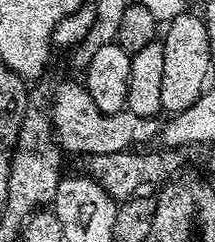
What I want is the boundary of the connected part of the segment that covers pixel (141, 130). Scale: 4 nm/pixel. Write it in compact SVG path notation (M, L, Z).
M66 81L55 93L52 93L53 132L58 145L67 154L108 155L109 153L125 153L135 147L142 147L145 141L159 136L160 125L153 117L132 115L128 111L105 113L92 103L92 95L88 95L85 84Z

